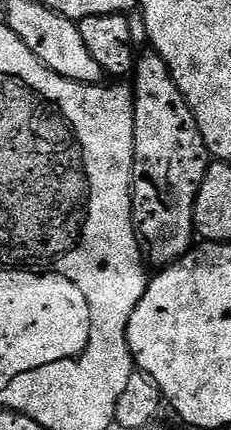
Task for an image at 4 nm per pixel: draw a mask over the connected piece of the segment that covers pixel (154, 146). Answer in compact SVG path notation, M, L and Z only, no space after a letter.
M154 49L140 54L133 64L133 141L135 142L135 160L131 170L131 219L135 223L136 232L145 244L145 255L156 263L156 268L168 267L186 255L193 246L195 234L195 198L201 189L201 181L213 160L207 152L205 137L201 137L201 129L197 129L197 121L193 117L193 109L181 97L181 89L177 89L177 81L173 81L173 73L169 73L169 65Z

